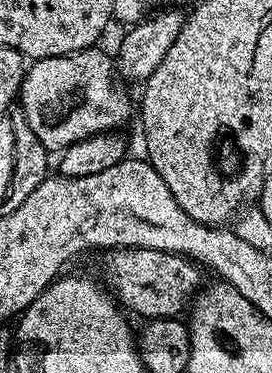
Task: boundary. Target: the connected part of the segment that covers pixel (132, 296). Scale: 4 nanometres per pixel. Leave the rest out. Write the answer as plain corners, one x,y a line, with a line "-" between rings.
140,247
111,249
104,255
107,256
103,259
102,282
113,292
120,308
126,309
132,316
144,315
147,321
182,316
200,290
200,264
185,255

